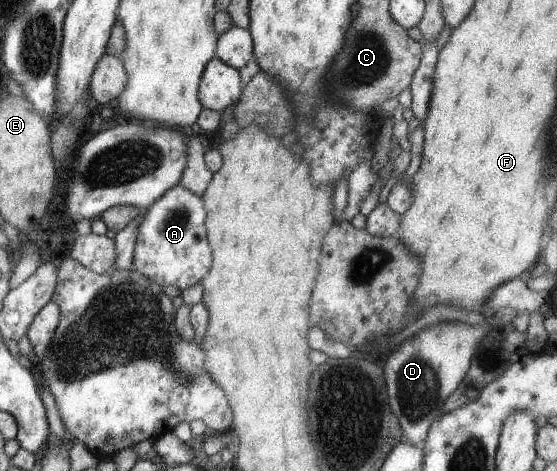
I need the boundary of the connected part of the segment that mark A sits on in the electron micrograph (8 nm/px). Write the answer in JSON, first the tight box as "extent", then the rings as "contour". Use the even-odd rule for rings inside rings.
{"extent":[132,183,212,290],"contour":[[[177,183],[154,200],[144,212],[138,226],[137,238],[132,254],[132,269],[161,286],[176,286],[183,290],[203,280],[211,268],[212,252],[207,242],[205,228],[206,212],[201,196]]]}

